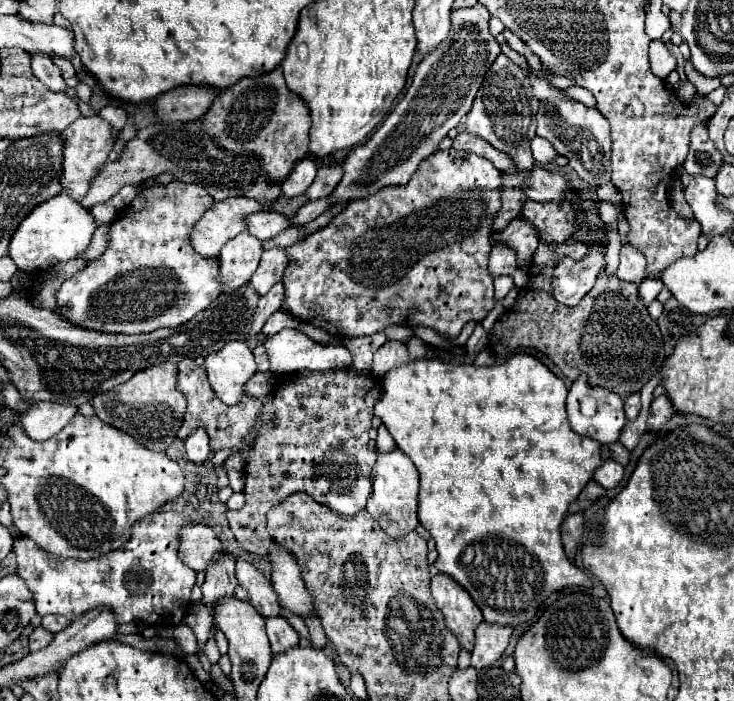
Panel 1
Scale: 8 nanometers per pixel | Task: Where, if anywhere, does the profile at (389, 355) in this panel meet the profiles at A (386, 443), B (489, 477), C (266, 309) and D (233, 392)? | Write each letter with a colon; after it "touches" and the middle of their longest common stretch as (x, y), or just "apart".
A: apart
B: touches (396, 367)
C: apart
D: apart

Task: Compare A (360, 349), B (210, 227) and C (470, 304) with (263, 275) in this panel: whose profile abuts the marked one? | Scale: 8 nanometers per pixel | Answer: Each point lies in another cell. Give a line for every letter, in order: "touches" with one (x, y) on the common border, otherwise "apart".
A: apart
B: apart
C: touches (286, 263)

